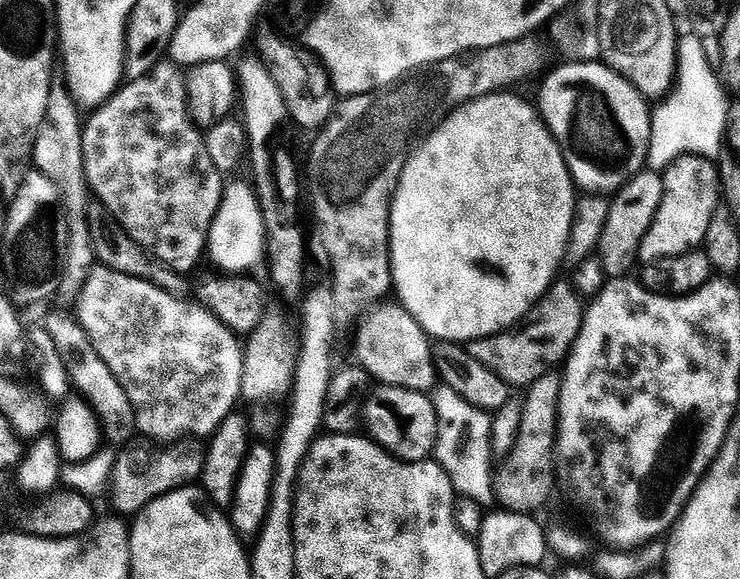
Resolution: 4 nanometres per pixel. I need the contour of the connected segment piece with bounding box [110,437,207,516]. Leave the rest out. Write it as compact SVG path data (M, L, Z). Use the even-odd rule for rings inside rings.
M183 437L157 449L154 458L152 458L152 468L150 468L150 448L148 448L148 456L146 458L140 456L142 466L146 466L146 468L142 468L144 476L134 476L134 454L138 448L132 446L128 450L130 451L128 458L124 456L124 458L116 460L110 492L115 506L113 509L124 516L127 516L126 514L130 514L129 516L137 515L157 497L195 483L203 475L204 464L207 460L205 445L199 439Z

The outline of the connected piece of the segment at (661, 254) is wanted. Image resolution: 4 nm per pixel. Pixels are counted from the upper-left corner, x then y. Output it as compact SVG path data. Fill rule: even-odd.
M694 155L682 156L662 175L662 200L654 222L646 230L646 236L640 240L639 259L644 262L665 260L697 251L704 243L711 220L718 214L718 168L711 159Z

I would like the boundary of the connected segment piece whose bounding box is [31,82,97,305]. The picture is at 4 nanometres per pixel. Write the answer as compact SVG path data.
M60 82L53 83L46 118L36 132L31 156L31 163L34 168L46 178L50 178L54 186L60 191L60 207L63 211L63 218L68 225L68 248L65 250L58 299L60 298L64 304L72 305L79 301L80 291L84 289L88 275L92 273L92 269L97 263L94 246L90 242L90 226L88 225L90 189L84 169L84 151L82 150L84 124L82 123L82 116L80 120L80 115L82 115L82 109L67 87Z

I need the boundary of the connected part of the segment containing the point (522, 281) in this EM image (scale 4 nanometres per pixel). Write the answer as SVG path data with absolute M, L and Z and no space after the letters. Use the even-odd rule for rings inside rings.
M495 92L482 96L449 112L431 132L423 137L424 145L413 151L404 164L400 181L392 194L392 213L388 231L388 254L392 257L392 287L399 303L421 324L429 337L440 342L471 342L515 328L532 307L548 293L557 279L556 271L564 264L564 251L576 213L578 189L564 161L558 142L550 134L539 111L520 96L508 92Z

